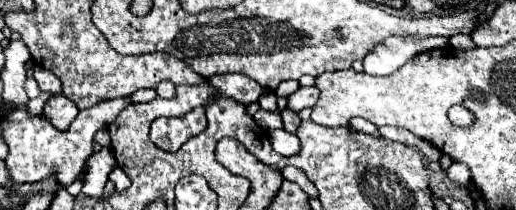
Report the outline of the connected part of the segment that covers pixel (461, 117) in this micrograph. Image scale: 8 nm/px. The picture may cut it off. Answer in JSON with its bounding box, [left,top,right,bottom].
[448,106,474,126]

